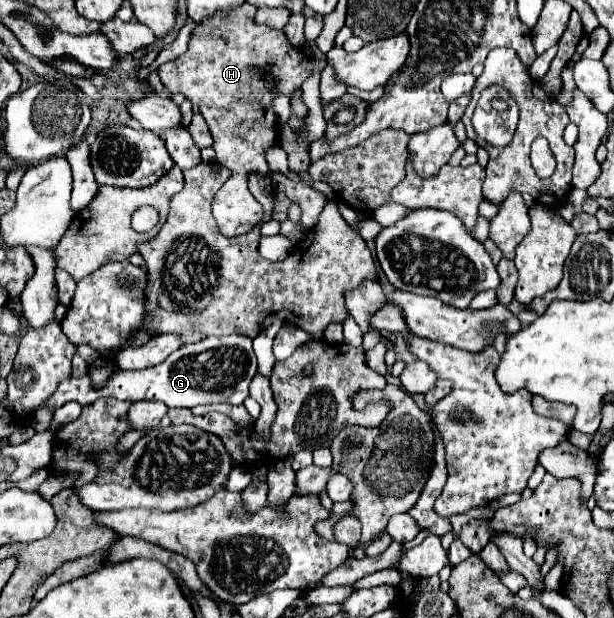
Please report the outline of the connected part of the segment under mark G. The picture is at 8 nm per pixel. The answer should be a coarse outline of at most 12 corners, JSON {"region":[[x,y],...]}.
{"region":[[247,336],[205,338],[165,362],[63,380],[39,408],[97,398],[167,408],[243,404],[257,374]]}

